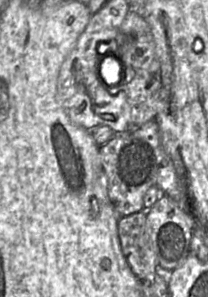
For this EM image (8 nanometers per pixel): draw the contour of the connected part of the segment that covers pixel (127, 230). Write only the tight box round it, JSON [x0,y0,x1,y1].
[117,210,158,280]

